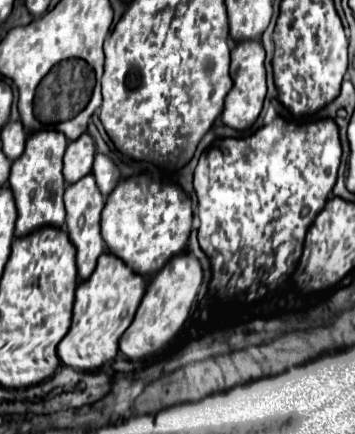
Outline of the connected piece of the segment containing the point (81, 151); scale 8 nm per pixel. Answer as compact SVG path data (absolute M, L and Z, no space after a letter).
M84 133L80 139L70 141L64 155L64 179L66 183L76 183L92 171L92 161L96 155L94 139Z

